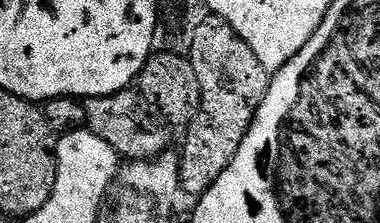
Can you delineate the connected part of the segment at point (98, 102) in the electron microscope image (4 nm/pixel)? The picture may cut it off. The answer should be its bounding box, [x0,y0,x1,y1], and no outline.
[86,88,171,162]

